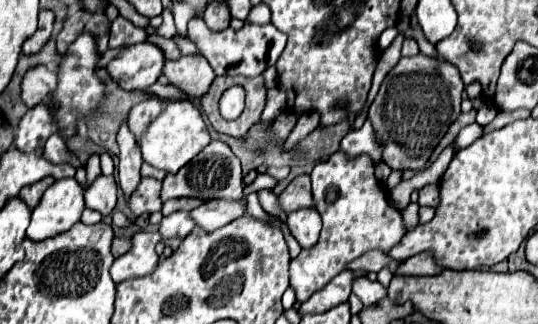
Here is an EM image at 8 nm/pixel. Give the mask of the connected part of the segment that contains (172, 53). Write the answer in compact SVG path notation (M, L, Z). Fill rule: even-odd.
M157 34L149 35L147 37L148 42L153 42L155 46L159 46L163 50L163 54L167 56L167 60L179 60L181 58L181 50L179 46L175 44L175 40L167 40L163 36Z

